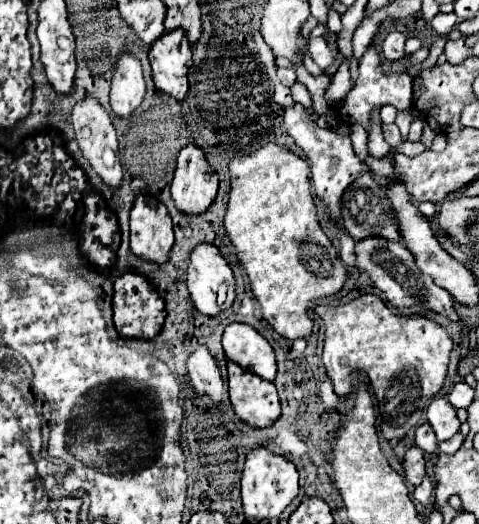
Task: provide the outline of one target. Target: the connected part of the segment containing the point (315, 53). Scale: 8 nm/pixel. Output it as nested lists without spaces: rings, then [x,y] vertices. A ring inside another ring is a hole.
[[[324,37],[310,39],[308,41],[308,49],[310,49],[310,55],[314,57],[314,61],[316,61],[318,67],[328,67],[334,61],[334,57],[332,57],[332,53],[330,53]]]

